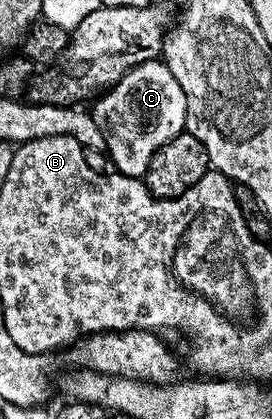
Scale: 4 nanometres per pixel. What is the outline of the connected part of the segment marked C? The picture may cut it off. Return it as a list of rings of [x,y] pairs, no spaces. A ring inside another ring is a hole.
[[[165,62],[136,65],[97,98],[98,104],[92,107],[92,114],[96,125],[103,131],[104,151],[117,174],[145,176],[148,161],[152,161],[156,149],[186,131],[184,89],[180,89]]]

